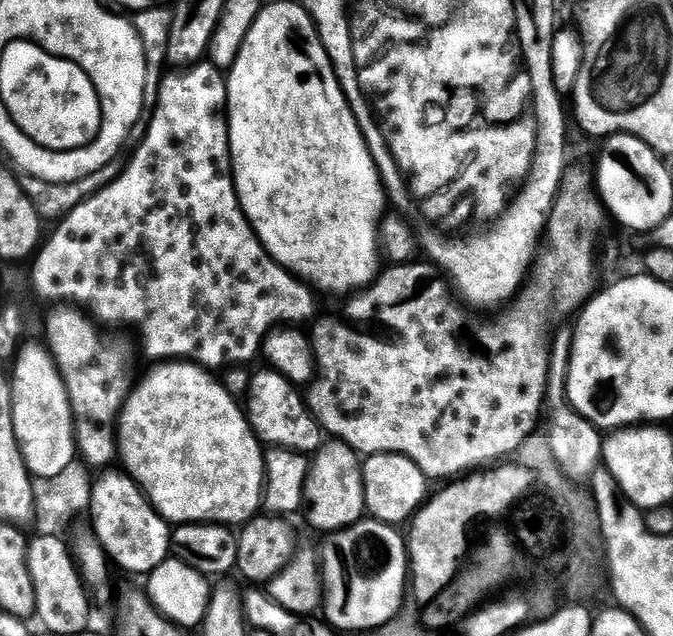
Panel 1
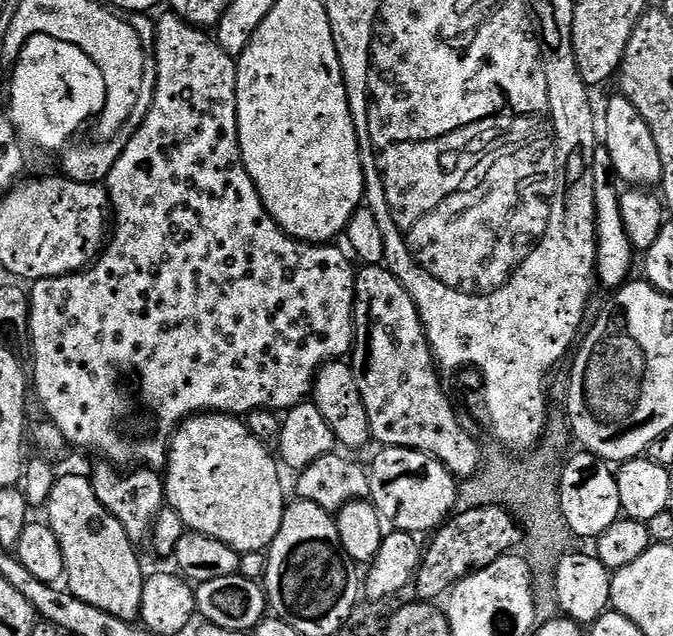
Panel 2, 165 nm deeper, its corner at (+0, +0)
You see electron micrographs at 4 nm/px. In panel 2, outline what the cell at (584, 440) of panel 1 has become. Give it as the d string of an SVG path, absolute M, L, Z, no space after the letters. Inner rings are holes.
M580 450L567 459L562 471L560 490L562 512L577 539L599 539L616 520L621 519L623 508L616 475L607 461L592 452Z

